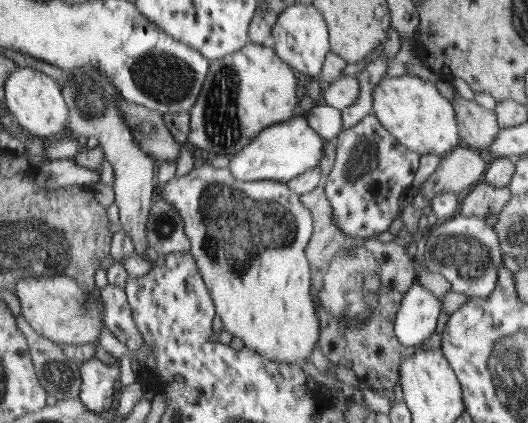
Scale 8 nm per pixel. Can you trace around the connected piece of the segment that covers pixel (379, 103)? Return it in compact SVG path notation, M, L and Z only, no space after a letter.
M384 76L373 91L374 115L408 149L416 153L446 155L461 146L453 105L440 94L436 84L417 76Z

